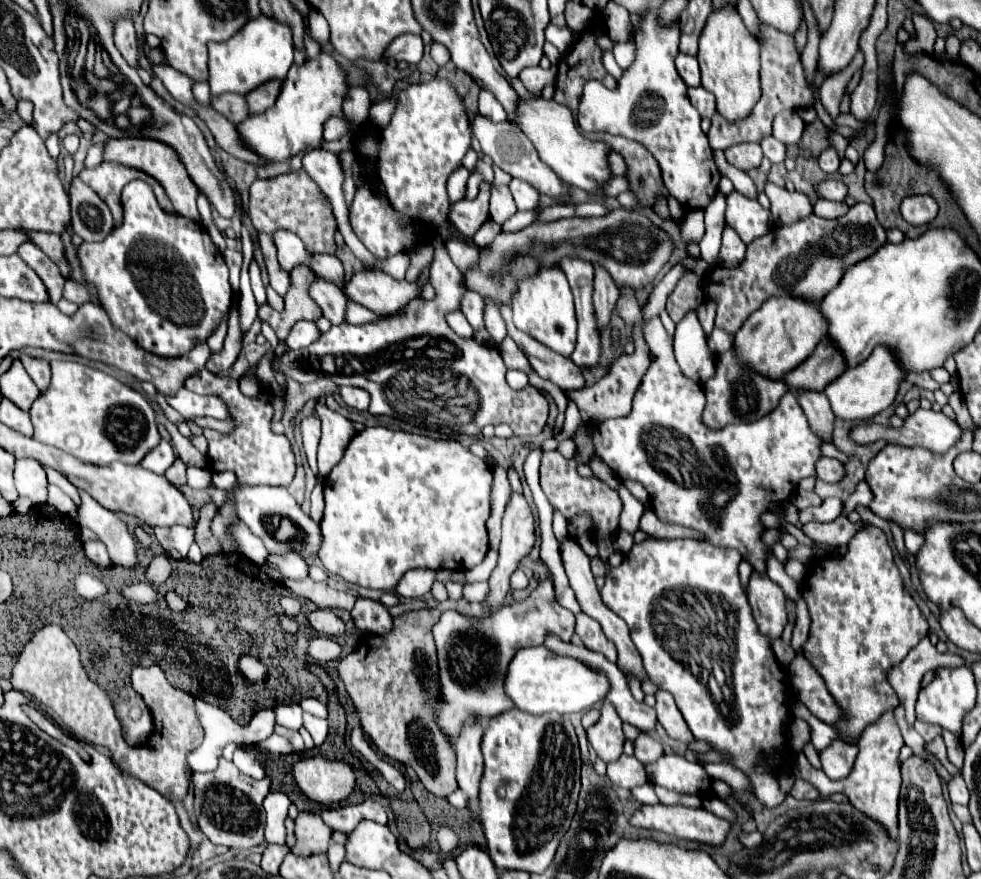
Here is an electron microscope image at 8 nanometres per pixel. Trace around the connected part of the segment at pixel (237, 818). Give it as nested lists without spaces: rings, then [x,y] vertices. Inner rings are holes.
[[[224,760],[214,772],[194,774],[194,816],[198,828],[216,846],[252,848],[264,842],[266,814],[262,812],[262,798],[270,792],[270,778],[256,782],[242,774],[232,762]]]

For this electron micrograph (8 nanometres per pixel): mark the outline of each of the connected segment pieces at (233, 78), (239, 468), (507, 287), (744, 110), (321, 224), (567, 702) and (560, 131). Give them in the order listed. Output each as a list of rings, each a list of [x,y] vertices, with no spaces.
[[[264,14],[254,20],[248,20],[240,28],[240,32],[236,32],[230,40],[220,44],[216,42],[210,44],[208,50],[210,50],[208,82],[212,88],[212,96],[220,96],[224,92],[246,94],[268,80],[276,80],[276,78],[282,80],[286,78],[286,72],[294,62],[294,42],[292,42],[290,26],[270,20]]]
[[[208,370],[204,372],[196,372],[190,378],[186,378],[186,388],[196,392],[196,394],[214,394],[220,396],[228,408],[228,416],[234,422],[234,432],[230,434],[220,434],[216,430],[204,430],[204,436],[208,440],[208,466],[212,466],[212,470],[224,472],[230,470],[238,476],[240,484],[246,486],[258,486],[258,484],[270,484],[270,486],[288,486],[294,478],[294,452],[292,446],[288,442],[286,436],[274,434],[272,432],[272,416],[274,416],[274,408],[272,408],[272,398],[270,394],[260,392],[254,398],[248,398],[240,392],[238,382],[232,378],[222,378],[216,376]]]
[[[620,208],[620,210],[612,210],[604,218],[574,216],[574,218],[564,218],[564,220],[556,220],[556,222],[534,222],[528,228],[518,230],[518,232],[502,232],[490,244],[480,248],[480,260],[474,268],[470,268],[462,276],[462,284],[466,290],[474,290],[484,298],[494,300],[496,304],[510,304],[512,296],[516,294],[516,284],[520,280],[534,276],[540,268],[560,268],[560,262],[564,258],[580,258],[590,264],[602,266],[606,272],[610,272],[614,282],[618,282],[620,286],[632,286],[634,290],[638,290],[654,280],[654,276],[668,262],[670,254],[672,254],[672,242],[666,232],[656,228],[646,218],[644,212]]]
[[[732,6],[710,14],[700,36],[698,62],[702,70],[702,88],[716,96],[716,110],[730,122],[746,118],[762,96],[760,88],[760,44],[736,14]]]
[[[304,170],[284,174],[272,180],[256,180],[250,186],[248,212],[258,232],[274,234],[276,230],[284,228],[298,234],[300,240],[306,244],[306,248],[310,248],[310,252],[326,252],[326,254],[336,252],[336,244],[334,244],[336,220],[332,208],[322,200],[320,188]]]
[[[532,646],[516,652],[508,668],[504,688],[516,708],[534,716],[542,716],[546,712],[572,714],[590,710],[596,702],[606,698],[610,692],[610,682],[602,670],[592,668],[578,658],[556,654],[546,646]]]
[[[544,98],[520,100],[516,106],[516,124],[536,148],[540,160],[548,164],[554,172],[558,172],[562,180],[590,194],[602,194],[600,192],[602,182],[612,178],[606,162],[610,148],[604,142],[590,142],[588,138],[584,138],[578,126],[574,124],[572,112],[568,108],[562,108],[562,104]]]

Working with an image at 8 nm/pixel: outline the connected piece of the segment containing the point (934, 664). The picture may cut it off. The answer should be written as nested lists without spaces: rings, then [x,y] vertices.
[[[926,636],[920,640],[918,646],[910,650],[910,654],[898,666],[890,670],[890,684],[898,692],[900,702],[906,706],[906,718],[910,720],[910,726],[916,720],[914,704],[920,692],[920,680],[924,672],[936,670],[938,666],[958,668],[958,666],[964,666],[964,658],[958,654],[950,654],[950,652],[940,654]]]

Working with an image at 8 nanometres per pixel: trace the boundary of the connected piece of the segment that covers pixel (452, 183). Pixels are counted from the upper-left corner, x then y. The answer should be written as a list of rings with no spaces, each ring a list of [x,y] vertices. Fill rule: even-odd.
[[[460,166],[456,172],[453,172],[448,178],[448,182],[446,185],[448,197],[451,204],[454,204],[465,197],[466,193],[466,184],[469,179],[470,172],[464,168],[464,166]]]

